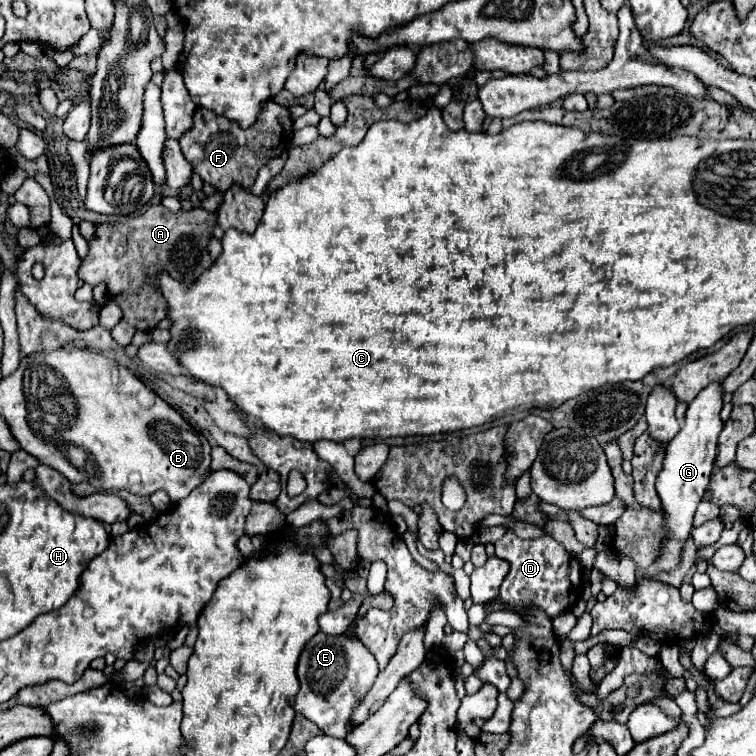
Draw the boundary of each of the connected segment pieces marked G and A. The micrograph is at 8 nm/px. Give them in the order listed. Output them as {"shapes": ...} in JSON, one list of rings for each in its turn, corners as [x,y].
{"shapes":[[[[722,382],[708,384],[708,388],[704,388],[700,392],[700,396],[696,396],[696,400],[690,402],[682,430],[666,446],[664,468],[656,480],[656,490],[662,500],[662,510],[666,514],[666,530],[670,532],[668,538],[662,540],[662,548],[660,548],[660,556],[658,556],[662,570],[672,570],[678,564],[680,548],[692,528],[692,516],[696,512],[696,506],[702,502],[704,492],[710,484],[710,476],[712,476],[714,462],[716,462],[718,436],[724,428],[724,422],[720,418],[720,412],[724,406],[722,396],[724,396]]],[[[152,204],[146,214],[132,216],[130,222],[96,224],[96,234],[88,240],[88,256],[82,258],[78,268],[80,280],[92,286],[106,286],[108,298],[122,310],[122,320],[110,330],[112,338],[126,346],[136,330],[152,330],[166,318],[166,304],[160,290],[144,284],[144,276],[154,276],[160,268],[166,268],[170,276],[178,280],[194,280],[212,262],[206,244],[212,238],[212,226],[216,216],[202,208],[166,212],[162,204]]]]}

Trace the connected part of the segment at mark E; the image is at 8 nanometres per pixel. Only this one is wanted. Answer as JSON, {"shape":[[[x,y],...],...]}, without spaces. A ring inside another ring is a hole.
{"shape":[[[318,632],[302,650],[300,662],[298,662],[298,680],[300,680],[300,692],[292,698],[292,706],[298,714],[312,720],[324,734],[334,738],[346,738],[354,724],[352,714],[358,708],[358,704],[364,698],[360,688],[362,684],[374,684],[380,668],[376,658],[360,644],[358,638],[344,636],[324,636],[324,632]]]}

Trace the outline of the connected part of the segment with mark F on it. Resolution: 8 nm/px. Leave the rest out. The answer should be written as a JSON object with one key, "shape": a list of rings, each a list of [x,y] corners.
{"shape":[[[274,100],[262,104],[256,122],[248,128],[242,128],[234,120],[228,120],[226,116],[218,116],[206,108],[196,108],[192,120],[194,120],[192,128],[186,130],[180,138],[184,158],[192,164],[194,172],[198,172],[200,178],[212,184],[216,190],[224,190],[232,184],[252,188],[258,170],[268,160],[280,156],[290,146],[294,136],[292,116],[288,108],[280,106]]]}

